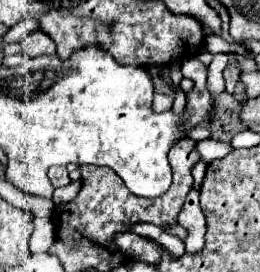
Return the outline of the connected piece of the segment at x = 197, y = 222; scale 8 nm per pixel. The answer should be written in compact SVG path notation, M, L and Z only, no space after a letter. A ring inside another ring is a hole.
M192 189L188 193L186 203L184 203L184 207L182 207L180 215L178 215L178 223L188 229L188 239L184 241L186 251L190 255L200 253L202 247L204 247L204 231L206 231L206 227L204 227L204 213L202 213L202 209L198 205L198 191L196 189Z

